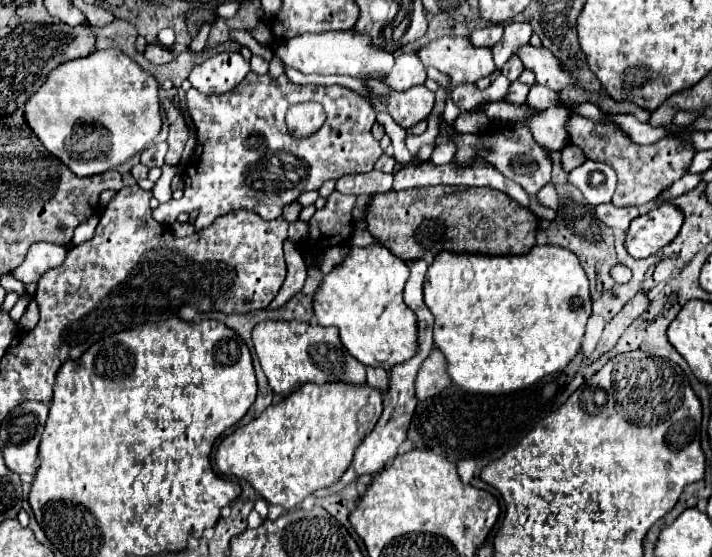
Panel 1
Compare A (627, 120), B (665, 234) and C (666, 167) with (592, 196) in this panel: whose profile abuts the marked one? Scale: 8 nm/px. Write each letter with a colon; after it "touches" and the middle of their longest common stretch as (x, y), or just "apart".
A: apart
B: apart
C: touches (613, 170)

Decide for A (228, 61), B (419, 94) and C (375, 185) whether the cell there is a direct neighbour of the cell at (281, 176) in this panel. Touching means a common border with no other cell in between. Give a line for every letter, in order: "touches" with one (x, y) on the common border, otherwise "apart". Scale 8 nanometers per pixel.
A: touches (225, 91)
B: touches (372, 105)
C: touches (355, 174)

